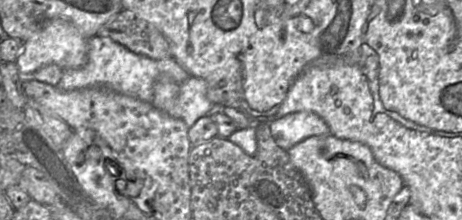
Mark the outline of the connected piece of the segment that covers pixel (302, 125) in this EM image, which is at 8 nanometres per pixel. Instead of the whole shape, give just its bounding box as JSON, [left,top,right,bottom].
[269,111,330,151]

